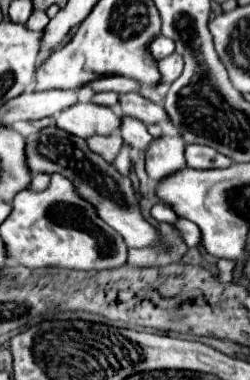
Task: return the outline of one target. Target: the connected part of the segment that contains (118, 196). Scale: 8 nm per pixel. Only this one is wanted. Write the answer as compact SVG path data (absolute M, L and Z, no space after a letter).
M54 125L36 131L26 137L26 165L30 173L60 173L72 181L78 195L94 205L98 217L110 225L118 235L122 235L128 247L148 247L158 237L158 231L144 221L136 191L126 175L120 175L112 163L104 161L98 153L94 153L84 139L74 137Z

